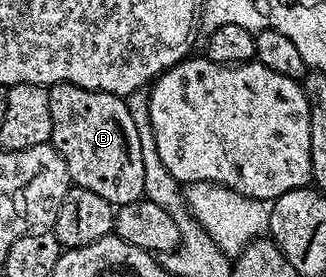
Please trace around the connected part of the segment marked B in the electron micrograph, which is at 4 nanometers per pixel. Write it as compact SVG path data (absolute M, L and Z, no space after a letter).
M73 83L51 84L48 87L48 96L52 126L50 142L52 148L62 157L62 161L66 161L69 180L75 186L90 189L90 193L98 193L98 197L106 197L106 201L110 201L115 208L145 198L142 141L127 102L119 95L82 89Z

